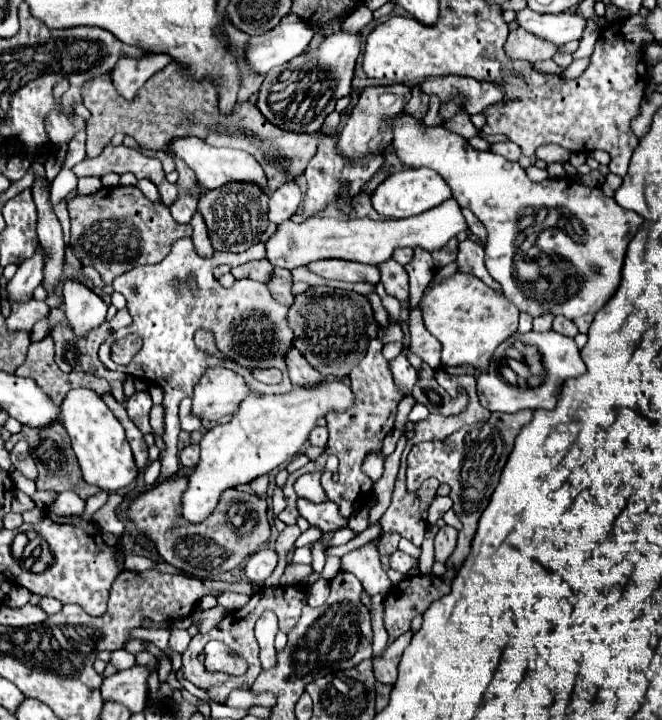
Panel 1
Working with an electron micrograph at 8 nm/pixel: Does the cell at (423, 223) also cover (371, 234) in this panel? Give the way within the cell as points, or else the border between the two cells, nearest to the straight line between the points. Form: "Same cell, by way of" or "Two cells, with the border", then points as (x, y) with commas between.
Same cell, by way of (397, 230)

